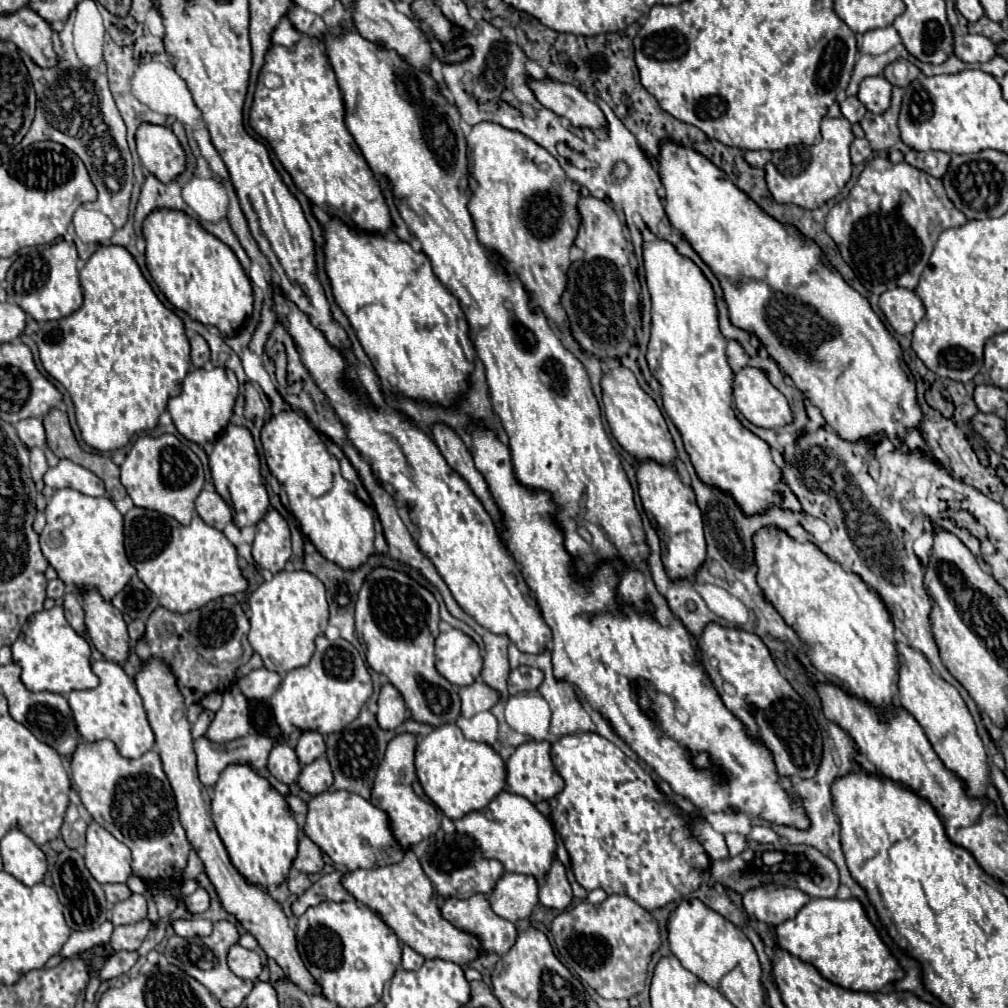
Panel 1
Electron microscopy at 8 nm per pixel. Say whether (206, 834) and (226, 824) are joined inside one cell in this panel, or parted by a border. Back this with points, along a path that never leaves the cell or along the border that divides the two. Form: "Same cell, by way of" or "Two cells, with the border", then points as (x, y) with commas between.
Two cells, with the border (211, 790), (212, 819), (218, 830), (218, 835), (228, 852), (232, 865), (250, 885), (256, 885), (256, 887), (270, 891)

